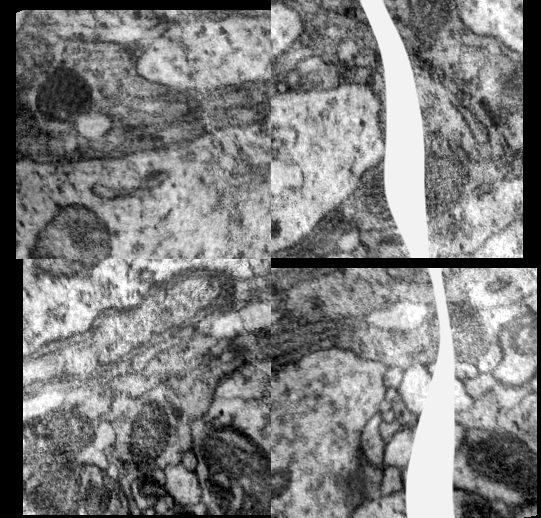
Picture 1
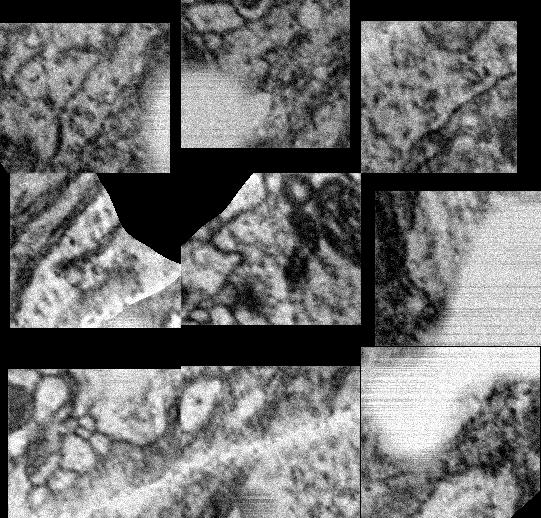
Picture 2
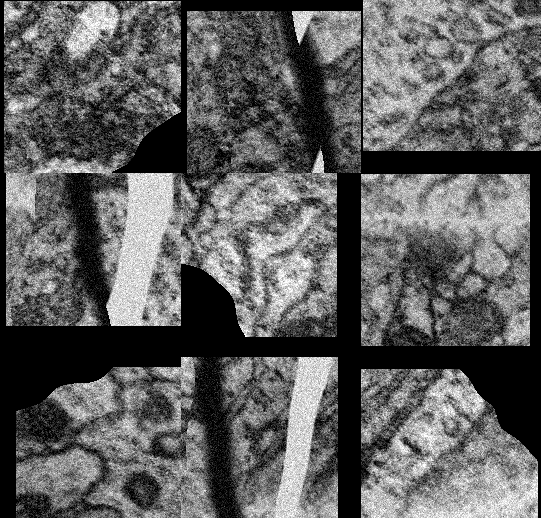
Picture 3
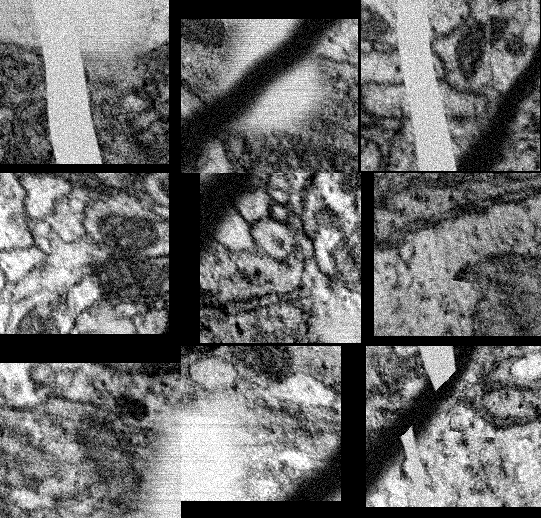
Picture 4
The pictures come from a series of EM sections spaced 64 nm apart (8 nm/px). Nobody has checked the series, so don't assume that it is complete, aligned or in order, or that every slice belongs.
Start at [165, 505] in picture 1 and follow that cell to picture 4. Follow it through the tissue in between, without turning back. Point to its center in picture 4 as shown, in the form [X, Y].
[256, 204]

